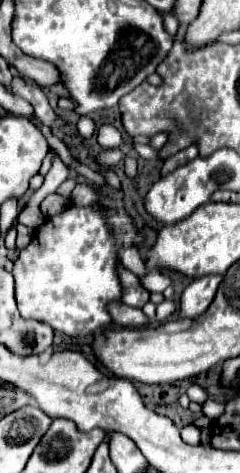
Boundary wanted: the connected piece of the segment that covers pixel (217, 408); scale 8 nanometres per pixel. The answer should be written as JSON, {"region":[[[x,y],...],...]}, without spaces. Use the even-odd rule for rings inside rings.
{"region":[[[207,400],[205,404],[203,404],[203,412],[205,412],[205,416],[213,422],[213,420],[217,420],[221,414],[223,414],[223,404],[219,404],[219,402],[215,402],[215,400]]]}

